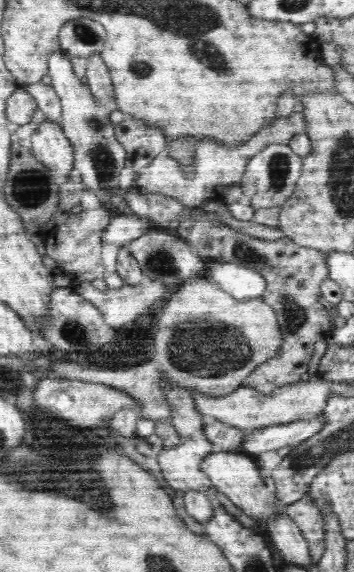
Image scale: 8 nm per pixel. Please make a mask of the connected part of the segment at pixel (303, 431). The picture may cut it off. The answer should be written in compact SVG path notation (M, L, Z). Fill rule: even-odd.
M319 414L310 420L270 425L253 431L242 430L246 434L242 443L243 452L262 455L265 451L278 451L282 447L293 447L304 442L326 425L326 418Z

